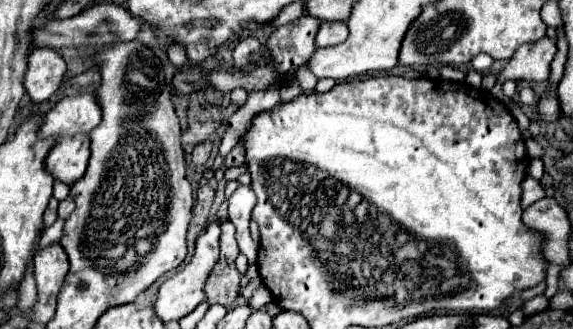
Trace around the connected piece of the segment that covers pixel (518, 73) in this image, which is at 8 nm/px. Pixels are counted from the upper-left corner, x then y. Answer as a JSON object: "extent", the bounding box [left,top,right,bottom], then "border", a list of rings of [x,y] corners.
{"extent":[492,35,556,106],"border":[[[544,35],[534,43],[524,43],[516,49],[508,65],[498,73],[498,81],[492,87],[492,95],[506,106],[510,98],[502,91],[504,81],[546,81],[550,77],[550,63],[556,55],[556,41]]]}

